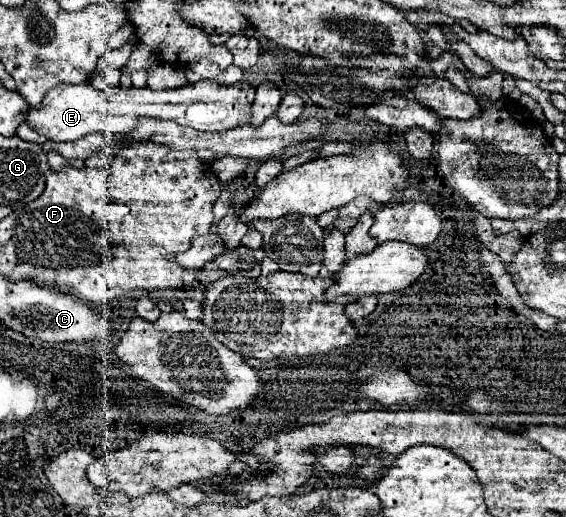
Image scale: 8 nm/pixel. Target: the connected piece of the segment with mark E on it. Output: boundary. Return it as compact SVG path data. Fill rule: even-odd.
M198 81L172 91L154 91L150 87L116 87L114 91L98 91L90 83L70 85L60 83L46 95L42 109L28 111L28 123L34 131L46 135L54 143L68 143L82 139L88 133L124 135L136 129L140 119L174 121L196 131L226 131L248 123L252 115L256 89L248 83L218 85L214 81Z

